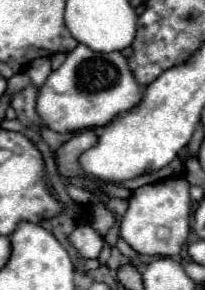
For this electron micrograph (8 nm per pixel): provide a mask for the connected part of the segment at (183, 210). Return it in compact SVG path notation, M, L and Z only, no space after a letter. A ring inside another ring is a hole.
M171 177L163 183L151 183L135 189L129 197L129 209L125 211L119 235L141 255L177 255L189 233L189 183L183 177Z

